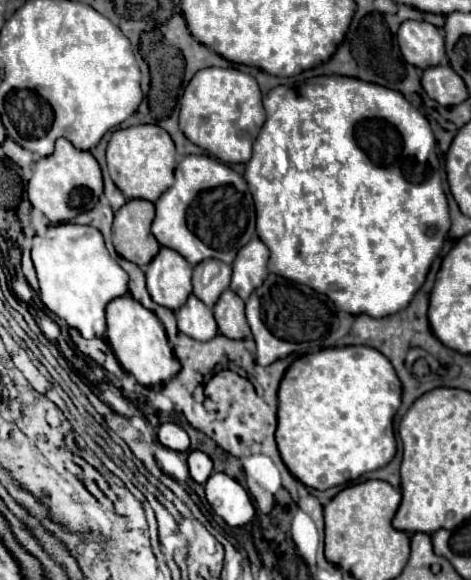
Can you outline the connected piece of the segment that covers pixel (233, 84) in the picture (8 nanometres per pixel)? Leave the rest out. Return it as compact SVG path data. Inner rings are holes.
M208 67L196 73L184 89L180 103L180 129L208 155L222 163L248 163L252 157L252 143L266 121L262 107L262 93L252 75L238 69Z

